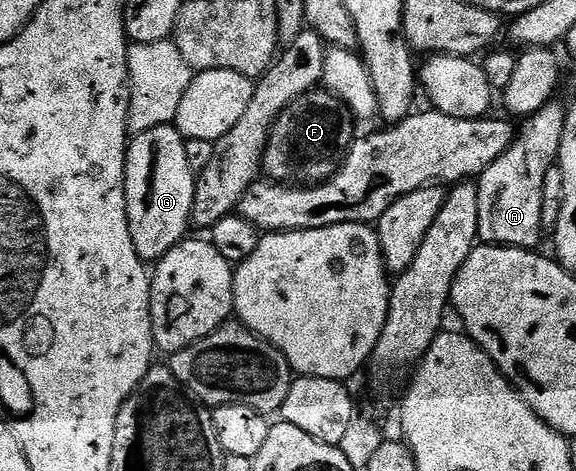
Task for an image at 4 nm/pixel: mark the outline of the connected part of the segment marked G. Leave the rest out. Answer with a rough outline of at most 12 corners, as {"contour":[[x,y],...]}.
{"contour":[[172,124],[132,136],[124,197],[134,250],[189,235],[197,173]]}

